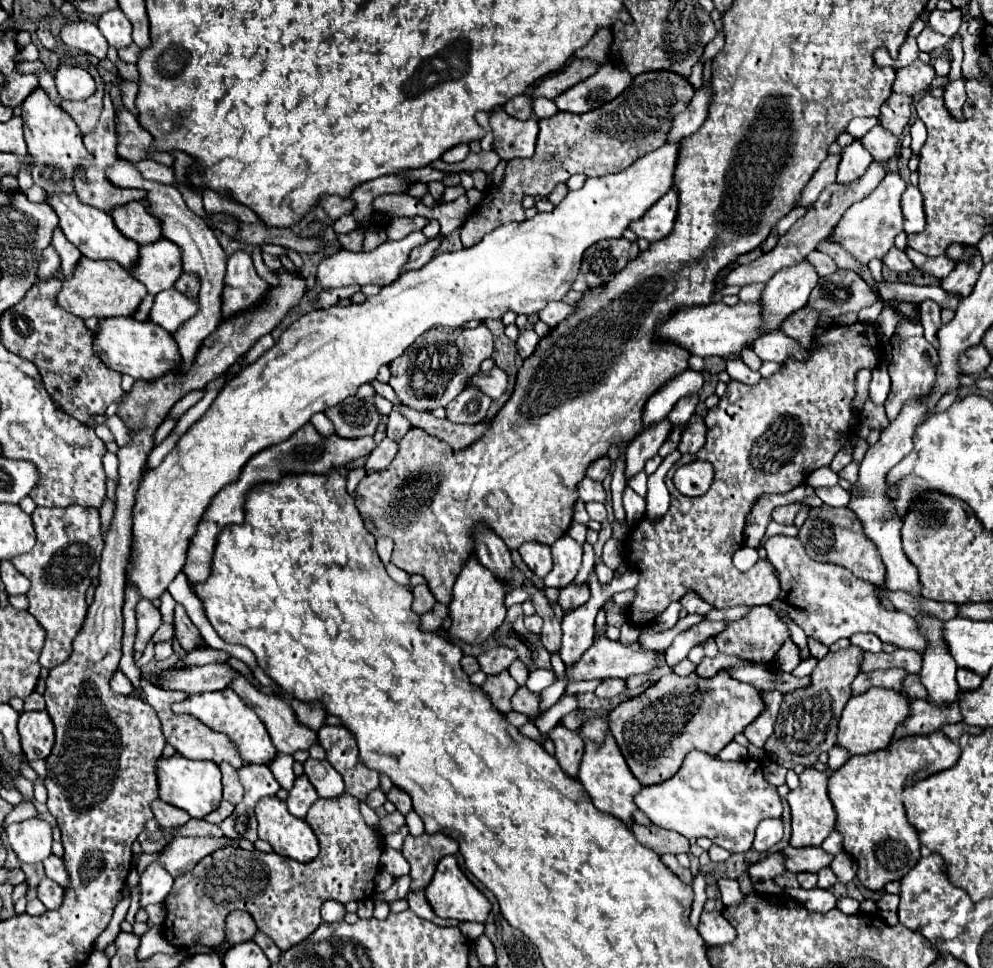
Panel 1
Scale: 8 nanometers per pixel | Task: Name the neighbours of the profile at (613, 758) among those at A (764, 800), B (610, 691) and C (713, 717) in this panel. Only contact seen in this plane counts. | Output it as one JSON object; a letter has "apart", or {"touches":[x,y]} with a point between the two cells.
{"A":{"touches":[635,796]},"B":"apart","C":{"touches":[625,760]}}

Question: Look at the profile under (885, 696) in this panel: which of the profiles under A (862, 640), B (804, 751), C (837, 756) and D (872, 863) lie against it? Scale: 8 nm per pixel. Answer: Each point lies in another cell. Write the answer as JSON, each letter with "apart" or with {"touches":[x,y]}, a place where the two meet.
{"A":"apart","B":{"touches":[840,719]},"C":{"touches":[844,748]},"D":{"touches":[873,751]}}

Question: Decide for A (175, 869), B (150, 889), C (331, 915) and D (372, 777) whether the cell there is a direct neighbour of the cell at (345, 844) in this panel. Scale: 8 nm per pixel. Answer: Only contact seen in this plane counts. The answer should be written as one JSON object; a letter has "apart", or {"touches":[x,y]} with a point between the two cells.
{"A":{"touches":[198,861]},"B":{"touches":[170,891]},"C":{"touches":[325,901]},"D":{"touches":[354,796]}}

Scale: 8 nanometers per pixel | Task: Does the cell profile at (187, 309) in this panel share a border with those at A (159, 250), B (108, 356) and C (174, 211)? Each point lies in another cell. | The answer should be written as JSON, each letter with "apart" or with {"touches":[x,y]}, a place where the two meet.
{"A":{"touches":[164,290]},"B":{"touches":[161,327]},"C":{"touches":[189,318]}}

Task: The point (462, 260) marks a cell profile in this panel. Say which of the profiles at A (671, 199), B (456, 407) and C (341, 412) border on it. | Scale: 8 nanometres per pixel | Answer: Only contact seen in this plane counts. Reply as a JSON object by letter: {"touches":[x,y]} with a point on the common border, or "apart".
{"A":{"touches":[651,206]},"B":"apart","C":{"touches":[340,403]}}

